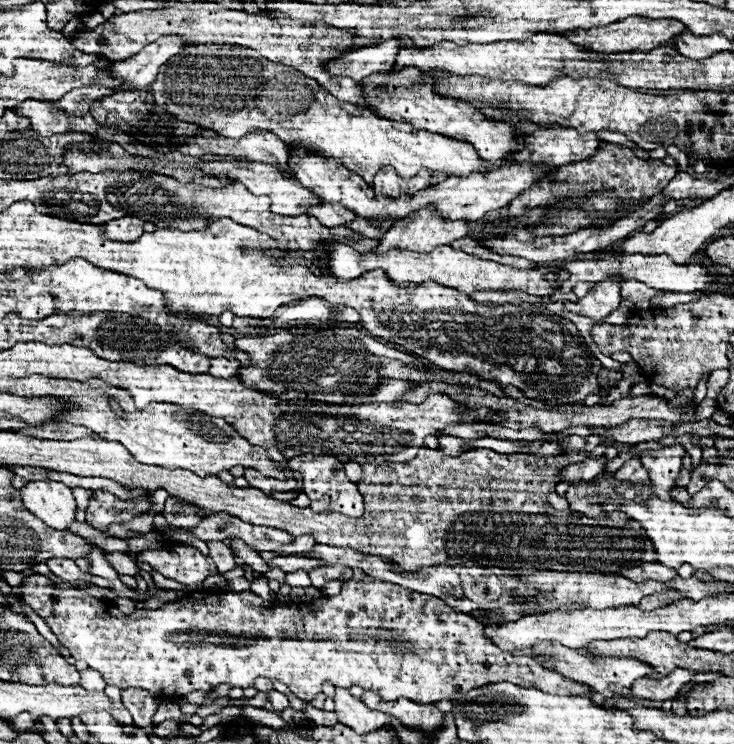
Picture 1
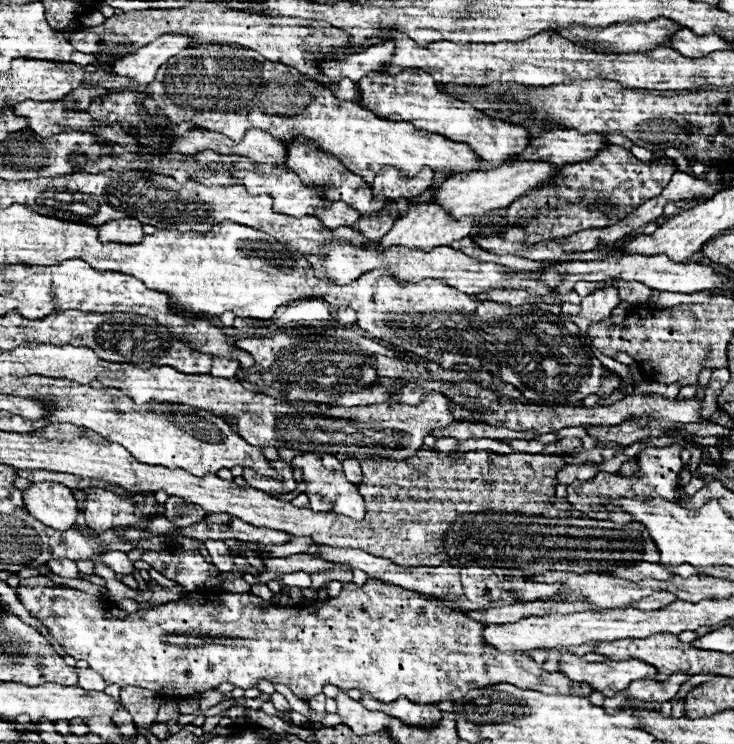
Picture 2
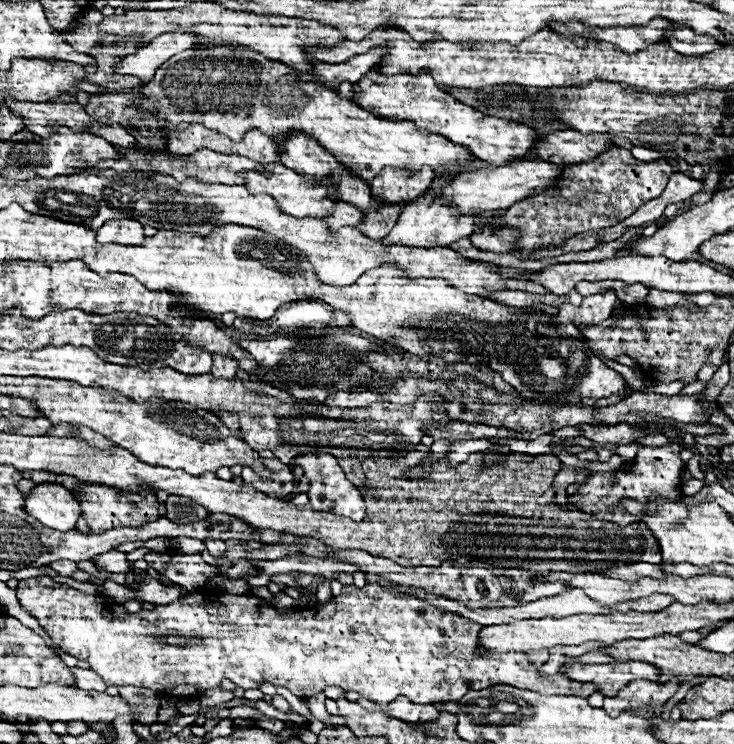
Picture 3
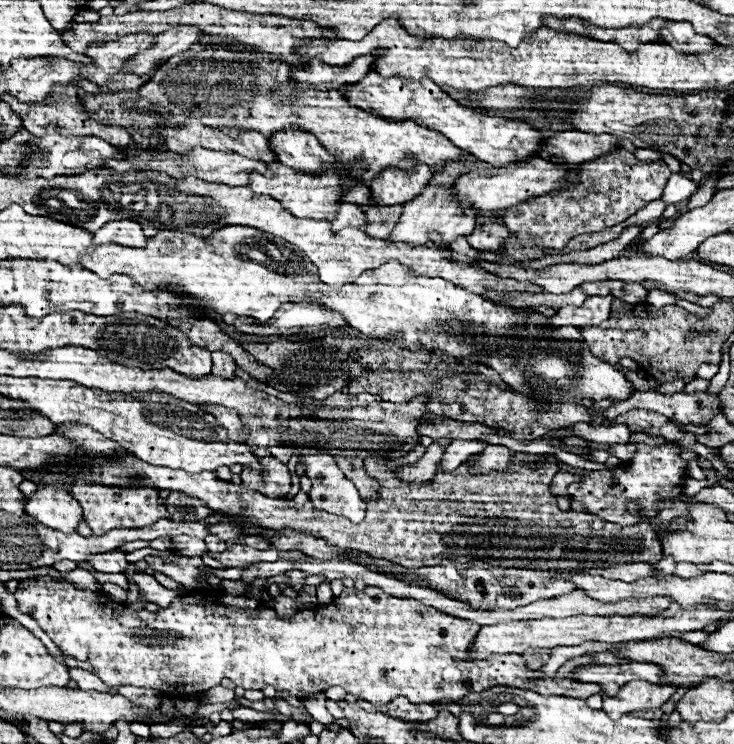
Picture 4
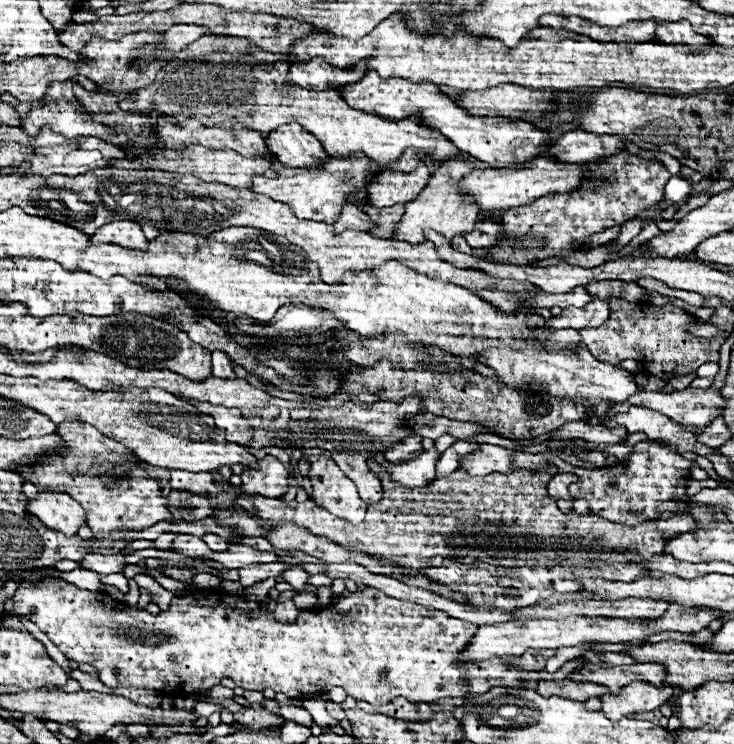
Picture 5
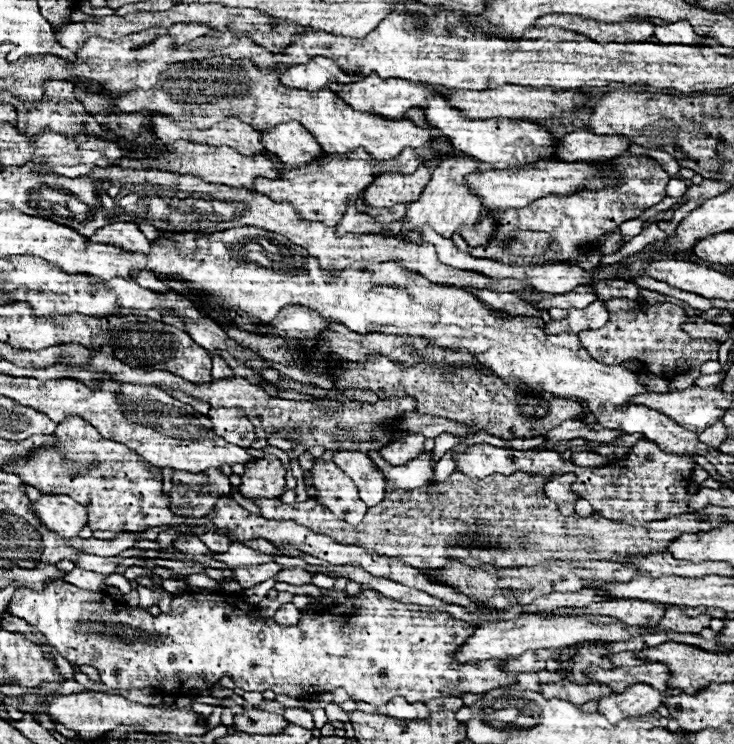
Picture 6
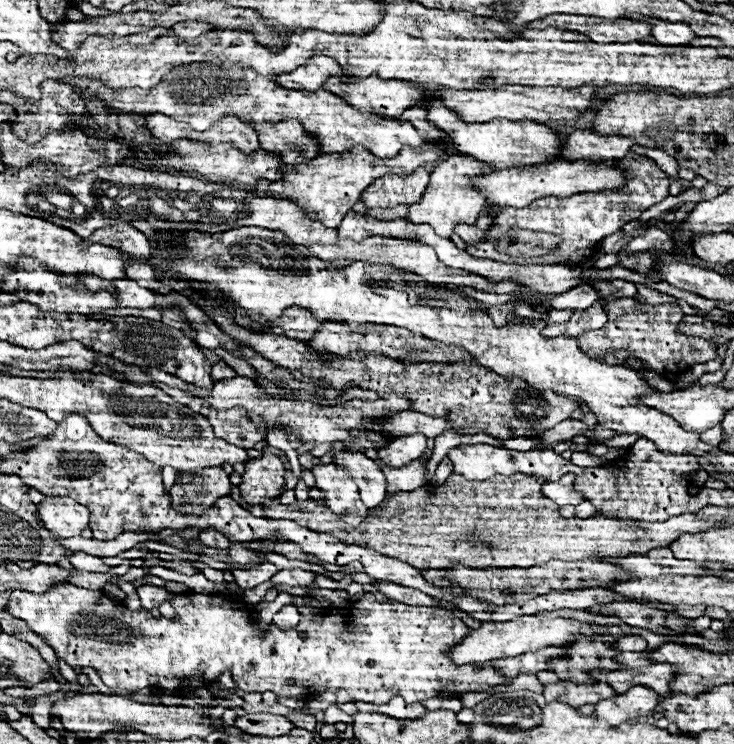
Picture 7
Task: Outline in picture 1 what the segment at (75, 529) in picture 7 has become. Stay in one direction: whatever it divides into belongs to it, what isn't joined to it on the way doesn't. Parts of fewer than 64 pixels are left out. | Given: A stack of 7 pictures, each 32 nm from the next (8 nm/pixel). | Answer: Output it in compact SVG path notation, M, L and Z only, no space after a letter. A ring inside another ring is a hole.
M38 480L28 482L22 490L24 506L54 530L66 530L74 522L76 500L72 490L62 482Z

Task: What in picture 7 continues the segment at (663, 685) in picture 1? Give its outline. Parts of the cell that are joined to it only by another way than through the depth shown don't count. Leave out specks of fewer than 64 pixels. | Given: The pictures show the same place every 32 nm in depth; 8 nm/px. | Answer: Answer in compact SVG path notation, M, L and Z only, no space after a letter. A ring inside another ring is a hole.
M630 688L626 694L600 700L594 708L594 716L604 720L608 726L620 726L628 720L648 716L658 706L656 692L648 692L648 688Z

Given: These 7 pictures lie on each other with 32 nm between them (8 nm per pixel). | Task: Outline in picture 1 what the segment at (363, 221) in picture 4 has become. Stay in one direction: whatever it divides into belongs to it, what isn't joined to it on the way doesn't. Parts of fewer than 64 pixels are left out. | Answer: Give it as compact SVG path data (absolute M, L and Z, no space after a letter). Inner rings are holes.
M320 204L316 208L310 208L308 214L318 218L326 228L344 226L344 224L356 220L356 214L348 208L344 208L342 204Z

